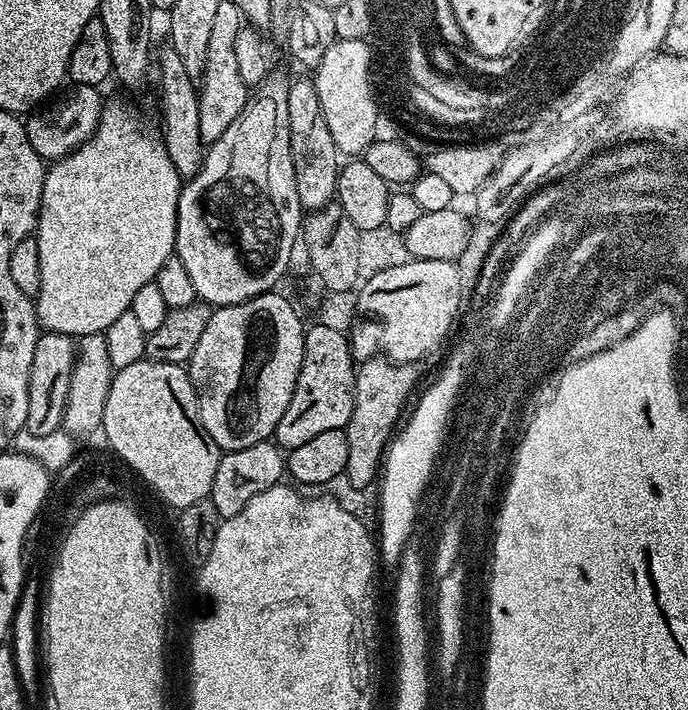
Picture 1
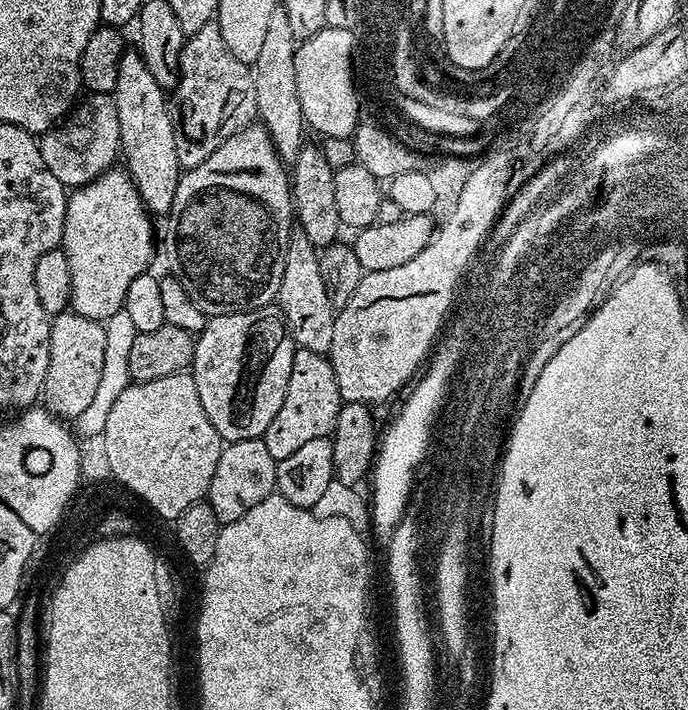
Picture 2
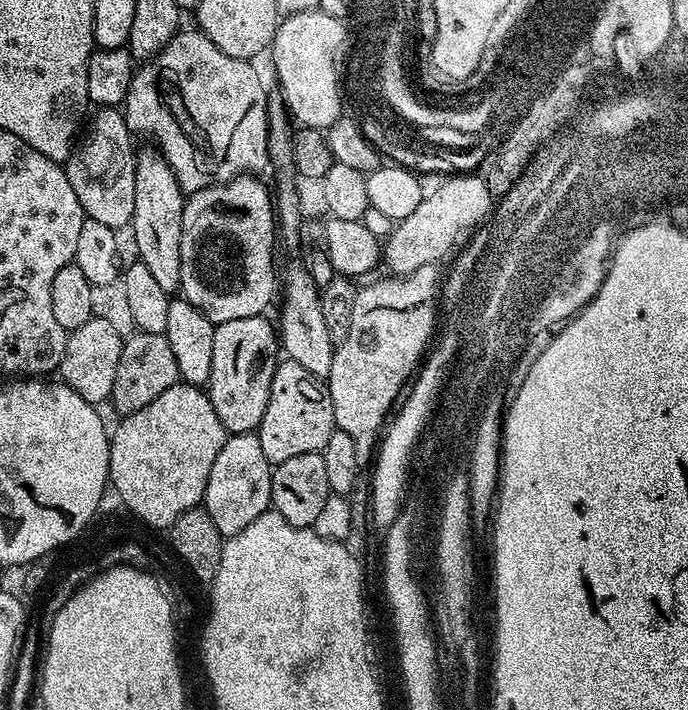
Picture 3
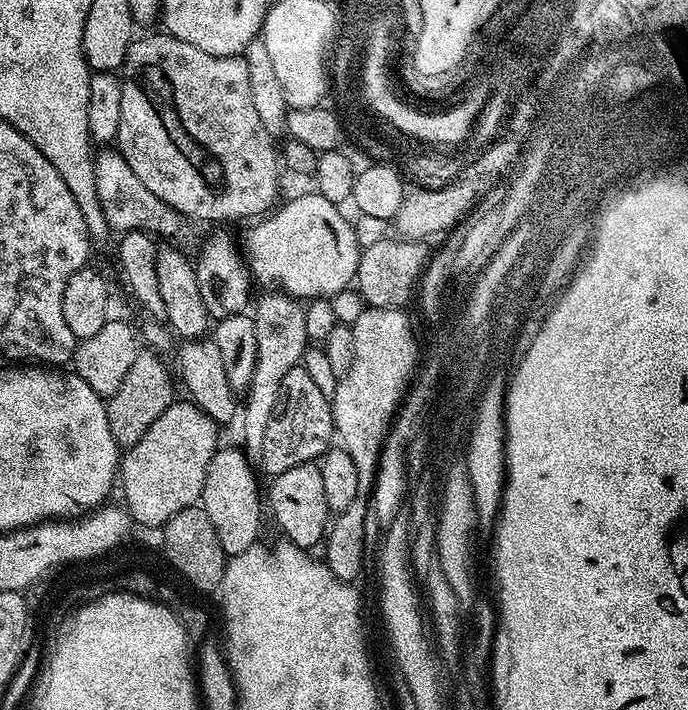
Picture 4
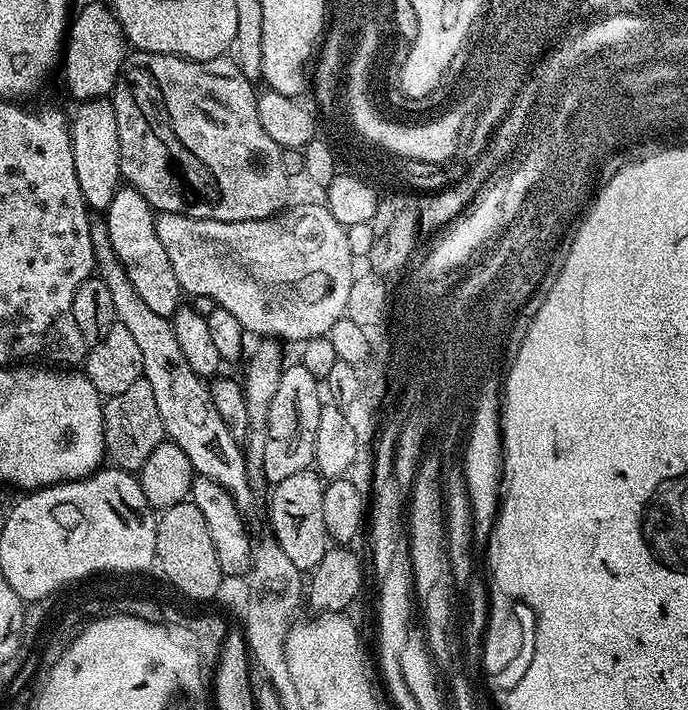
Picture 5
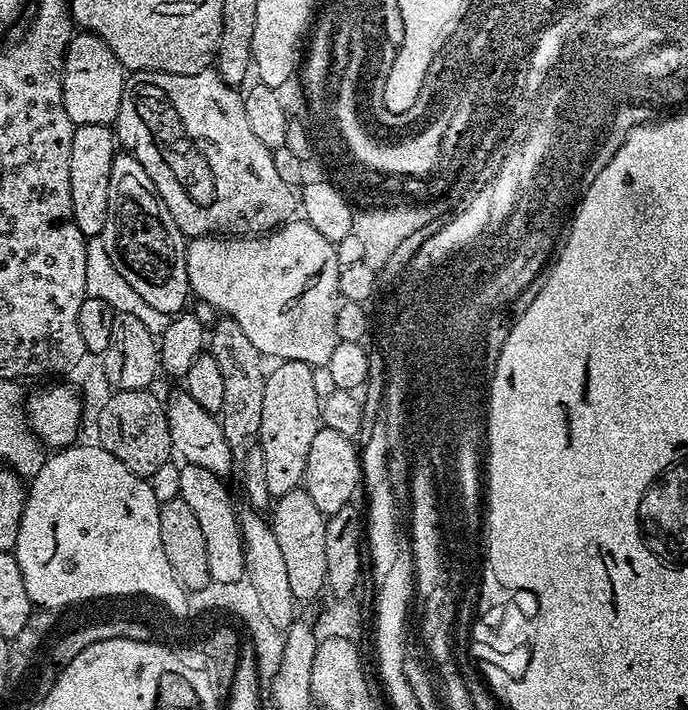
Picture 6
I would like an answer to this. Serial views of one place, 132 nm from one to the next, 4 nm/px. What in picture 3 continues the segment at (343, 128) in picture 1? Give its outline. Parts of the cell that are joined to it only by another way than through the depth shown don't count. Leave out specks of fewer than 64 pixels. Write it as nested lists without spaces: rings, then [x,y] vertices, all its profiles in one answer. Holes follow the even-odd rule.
[[[319,10],[286,16],[279,21],[276,37],[270,45],[270,53],[272,52],[272,64],[276,67],[276,76],[280,79],[279,95],[284,97],[284,107],[288,109],[289,117],[297,125],[327,130],[342,115],[342,80],[334,74],[334,58],[336,52],[342,50],[343,31],[344,24],[341,20],[330,18],[330,14]]]

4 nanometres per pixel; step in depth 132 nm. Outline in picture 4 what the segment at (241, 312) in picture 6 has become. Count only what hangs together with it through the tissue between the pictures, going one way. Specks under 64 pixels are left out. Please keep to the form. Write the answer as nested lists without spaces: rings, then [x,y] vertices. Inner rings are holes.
[[[100,150],[95,153],[94,159],[94,186],[98,188],[98,202],[113,233],[143,230],[153,237],[161,238],[160,236],[176,236],[183,230],[185,217],[166,206],[162,198],[154,198],[154,194],[150,194],[150,190],[146,190],[146,186],[134,178],[134,170],[126,166],[126,158],[122,158],[119,151]],[[309,190],[305,196],[296,196],[293,200],[288,200],[284,205],[282,204],[271,214],[257,219],[251,225],[253,228],[244,236],[242,252],[246,257],[251,279],[257,285],[258,283],[270,284],[266,286],[276,285],[280,292],[287,293],[300,302],[336,298],[336,295],[347,284],[349,287],[355,281],[358,262],[360,261],[362,250],[354,238],[353,221],[347,220],[340,213],[341,209],[337,205],[332,204],[326,198],[322,198],[320,193],[315,190]]]

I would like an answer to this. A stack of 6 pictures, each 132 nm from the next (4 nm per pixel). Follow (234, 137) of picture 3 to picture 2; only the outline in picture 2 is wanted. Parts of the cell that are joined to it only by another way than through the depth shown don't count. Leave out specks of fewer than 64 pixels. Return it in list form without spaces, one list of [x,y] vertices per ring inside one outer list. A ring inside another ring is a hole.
[[[215,22],[202,26],[202,30],[185,39],[180,80],[176,83],[174,95],[180,99],[176,145],[178,162],[184,170],[206,162],[231,135],[238,134],[257,119],[252,68],[230,54],[220,25]]]

